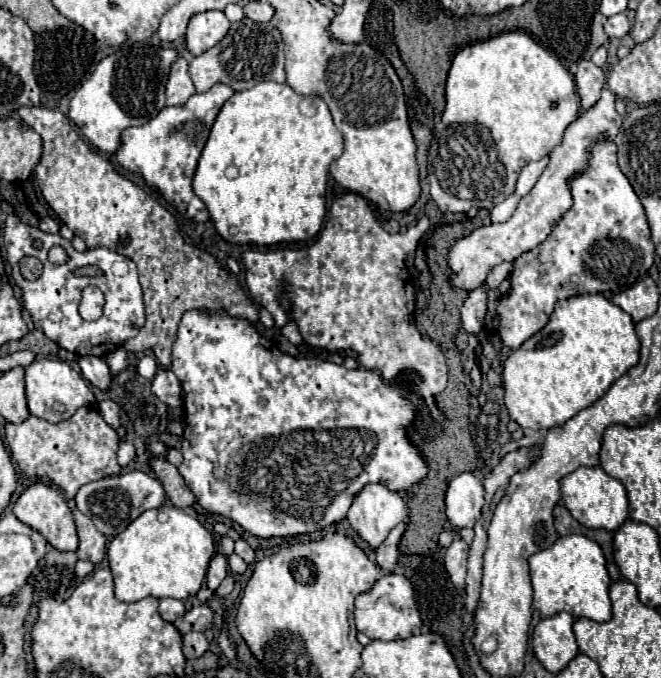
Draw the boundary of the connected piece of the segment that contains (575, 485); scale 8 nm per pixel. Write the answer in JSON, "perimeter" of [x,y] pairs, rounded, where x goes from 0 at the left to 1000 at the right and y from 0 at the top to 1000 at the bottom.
{"perimeter":[[[874,689],[868,698],[847,709],[850,739],[865,757],[865,763],[890,780],[917,780],[932,783],[950,765],[950,730],[944,715],[917,701],[908,689]]]}

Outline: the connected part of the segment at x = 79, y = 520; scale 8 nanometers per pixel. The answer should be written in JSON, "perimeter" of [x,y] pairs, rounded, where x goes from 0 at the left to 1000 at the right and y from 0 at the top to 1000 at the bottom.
{"perimeter":[[[112,748],[112,768],[118,777],[118,792],[121,792],[121,807],[115,813],[118,824],[151,830],[160,819],[160,792],[142,777],[136,763],[124,760],[115,748]]]}

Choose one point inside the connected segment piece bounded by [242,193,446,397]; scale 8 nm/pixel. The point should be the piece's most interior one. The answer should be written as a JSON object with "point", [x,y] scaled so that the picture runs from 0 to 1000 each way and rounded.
{"point":[530,428]}

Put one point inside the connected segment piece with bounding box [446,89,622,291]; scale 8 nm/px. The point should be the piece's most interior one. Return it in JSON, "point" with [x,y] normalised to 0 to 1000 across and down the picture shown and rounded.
{"point":[711,381]}

